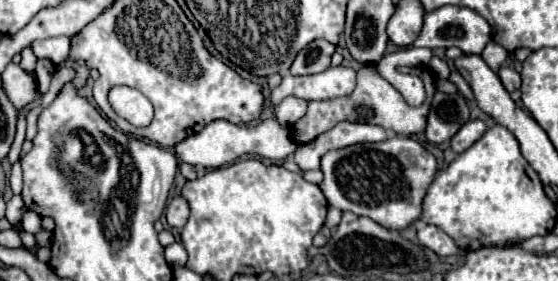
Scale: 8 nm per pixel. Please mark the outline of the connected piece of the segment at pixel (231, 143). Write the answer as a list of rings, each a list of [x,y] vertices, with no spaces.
[[[275,118],[261,122],[257,128],[247,128],[247,126],[237,126],[227,120],[213,120],[207,124],[201,132],[185,138],[175,146],[177,158],[181,162],[187,162],[191,166],[203,166],[203,168],[221,168],[225,164],[231,164],[235,158],[243,154],[253,154],[253,156],[263,156],[271,162],[279,162],[293,154],[297,148],[297,142],[291,138],[291,132],[285,128],[279,128],[279,122]]]

